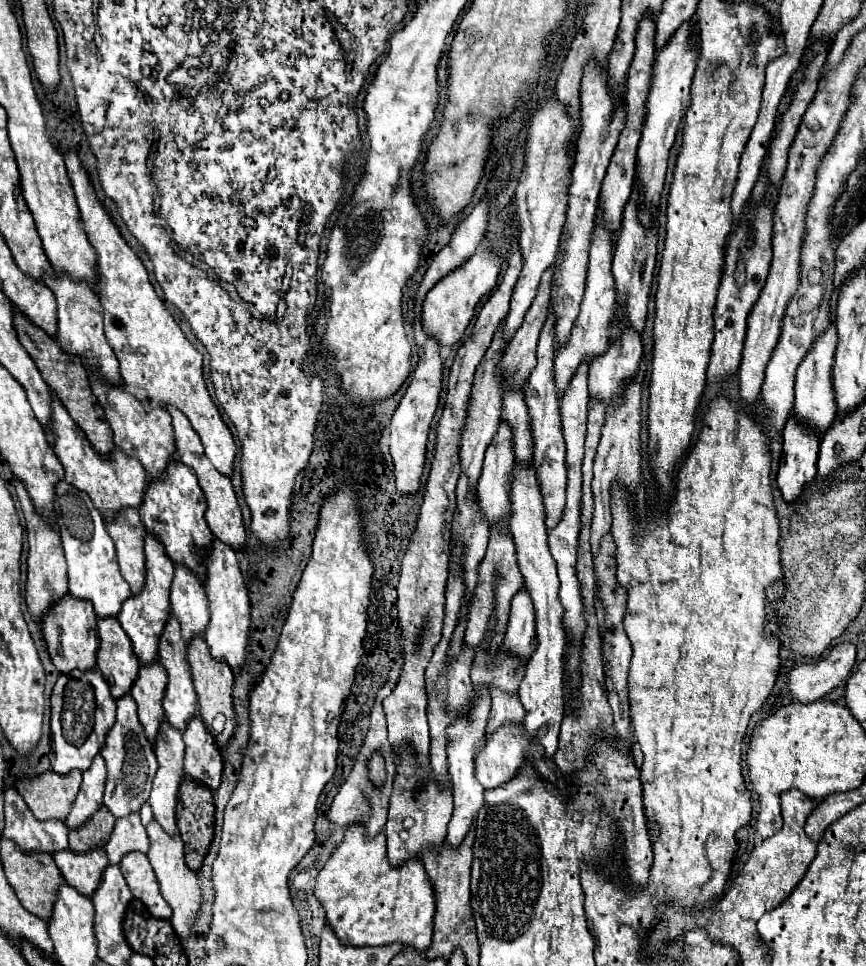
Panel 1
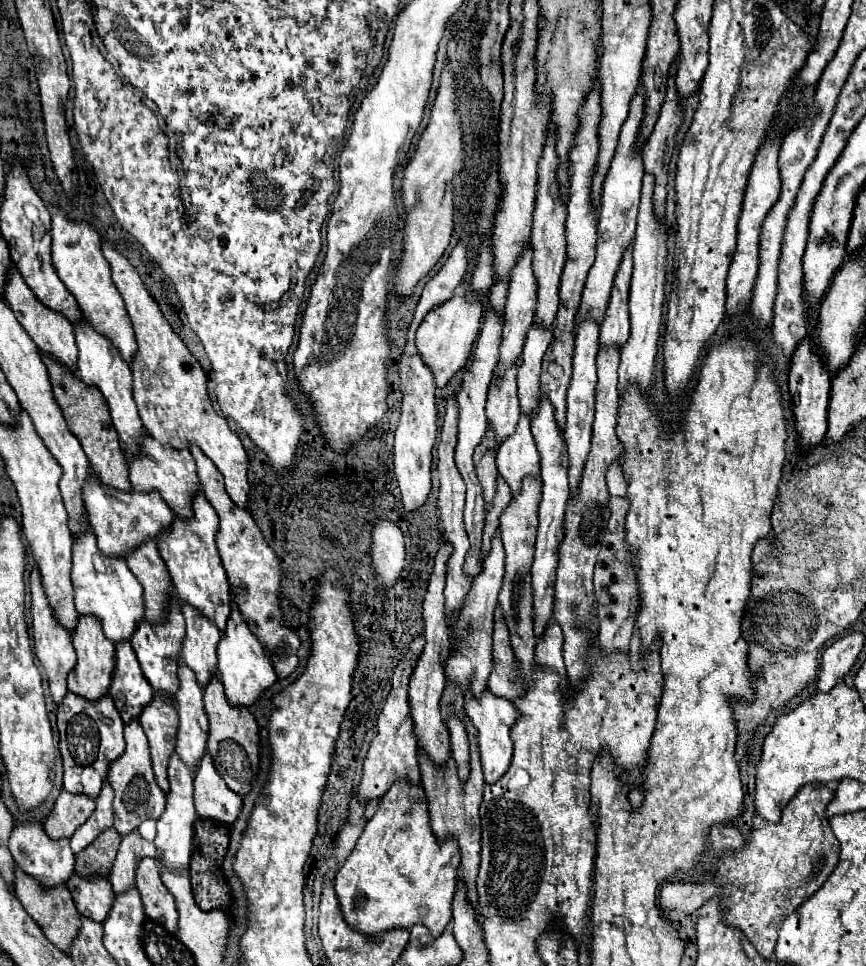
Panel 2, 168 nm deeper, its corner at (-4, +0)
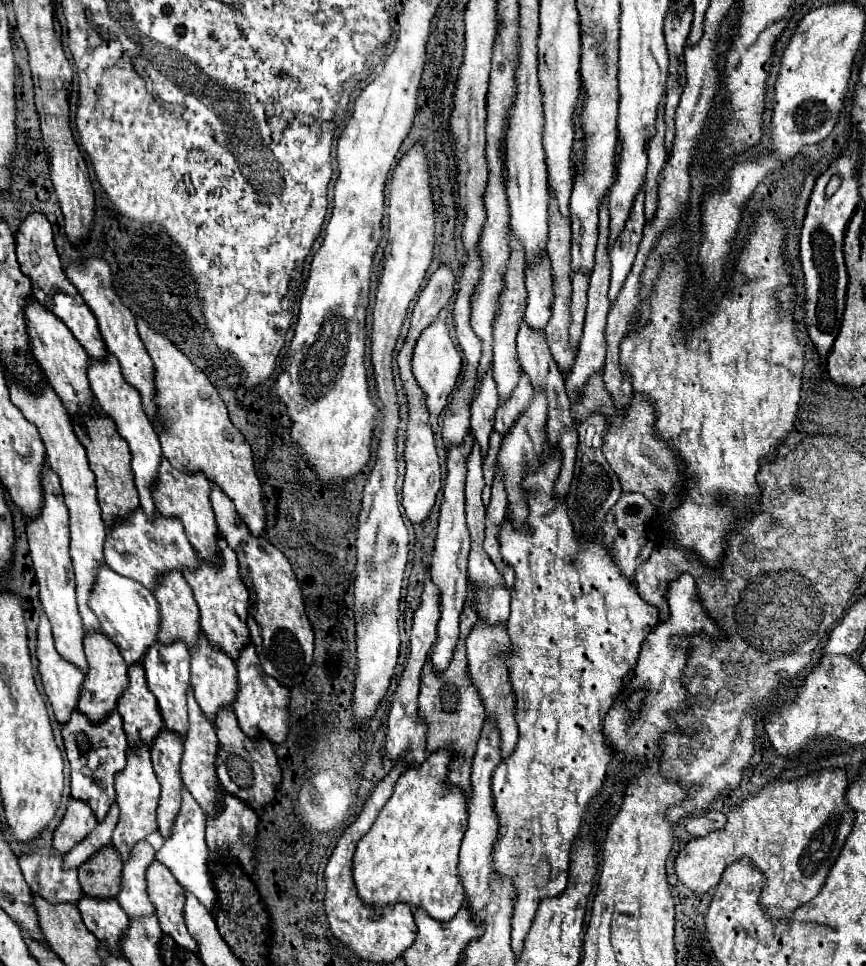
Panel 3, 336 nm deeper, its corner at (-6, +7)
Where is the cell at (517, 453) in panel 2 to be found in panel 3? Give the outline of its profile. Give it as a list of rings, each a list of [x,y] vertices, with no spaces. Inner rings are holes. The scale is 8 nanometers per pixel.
[[[522,373],[520,377],[520,383],[516,387],[516,391],[510,395],[510,399],[502,405],[498,405],[496,409],[496,431],[500,435],[508,435],[512,425],[516,423],[516,419],[528,409],[528,403],[532,401],[532,395],[534,395],[534,389],[528,381],[528,377]]]

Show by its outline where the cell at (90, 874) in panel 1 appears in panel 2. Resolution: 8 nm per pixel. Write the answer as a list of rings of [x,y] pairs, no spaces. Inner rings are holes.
[[[74,874],[68,890],[82,916],[92,918],[94,922],[104,922],[108,918],[116,896],[106,878],[80,878]]]

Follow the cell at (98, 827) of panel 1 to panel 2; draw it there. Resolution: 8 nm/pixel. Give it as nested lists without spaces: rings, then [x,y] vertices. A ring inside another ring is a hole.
[[[104,830],[86,850],[76,856],[76,874],[84,878],[110,876],[116,852],[120,846],[120,836],[114,830]]]

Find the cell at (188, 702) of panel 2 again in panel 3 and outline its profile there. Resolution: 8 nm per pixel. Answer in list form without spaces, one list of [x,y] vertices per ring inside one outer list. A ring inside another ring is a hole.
[[[188,687],[188,733],[184,739],[184,753],[182,753],[182,765],[180,765],[180,775],[192,797],[200,803],[206,815],[216,813],[216,799],[220,799],[220,789],[218,789],[218,777],[216,777],[216,731],[214,723],[204,717],[202,709],[198,707],[194,699],[194,689]]]

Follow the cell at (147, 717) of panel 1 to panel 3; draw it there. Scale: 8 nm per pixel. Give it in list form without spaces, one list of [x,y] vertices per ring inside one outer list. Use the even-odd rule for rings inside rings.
[[[162,727],[156,739],[152,741],[152,765],[154,773],[162,785],[160,805],[158,805],[158,829],[162,837],[170,835],[176,811],[180,809],[180,757],[182,757],[184,739],[178,733]]]

